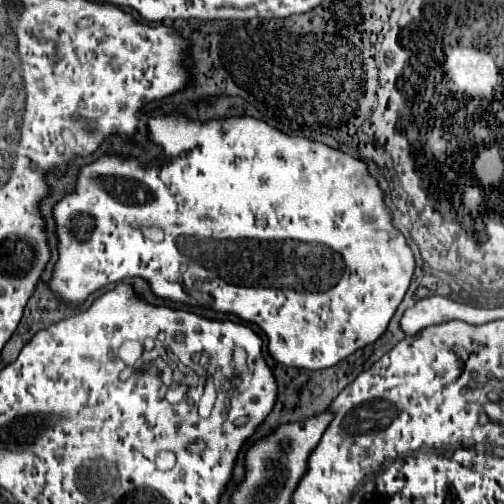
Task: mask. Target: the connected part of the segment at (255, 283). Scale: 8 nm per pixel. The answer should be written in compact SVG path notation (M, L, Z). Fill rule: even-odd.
M171 112L171 114L161 114L161 116L149 116L147 134L149 134L149 142L163 148L162 164L147 166L147 164L141 164L137 156L119 156L113 152L105 152L95 162L79 168L73 192L65 194L53 206L59 260L53 266L51 280L47 282L47 286L59 302L67 306L81 306L91 292L103 286L121 282L125 278L143 278L149 282L151 288L161 288L161 290L153 290L153 294L161 300L165 298L165 300L187 304L187 306L211 308L215 312L235 314L237 318L245 322L257 324L269 338L267 350L275 362L293 366L293 368L305 368L305 370L321 370L321 368L335 366L339 360L347 358L355 350L367 344L373 344L387 330L389 320L393 318L397 306L401 304L409 288L409 282L415 270L415 256L413 256L413 250L407 246L405 236L393 226L391 210L383 202L385 198L383 190L379 188L377 178L369 174L367 164L363 164L361 160L341 150L329 148L323 142L315 142L315 140L299 138L299 136L287 136L281 130L275 130L273 126L267 126L267 122L257 120L253 116L231 116L231 118L221 118L221 120L191 120L191 118L181 116L179 112ZM83 220L85 222L91 220L91 228L83 226ZM149 228L161 228L165 238L161 242L151 240L145 234L145 230Z

